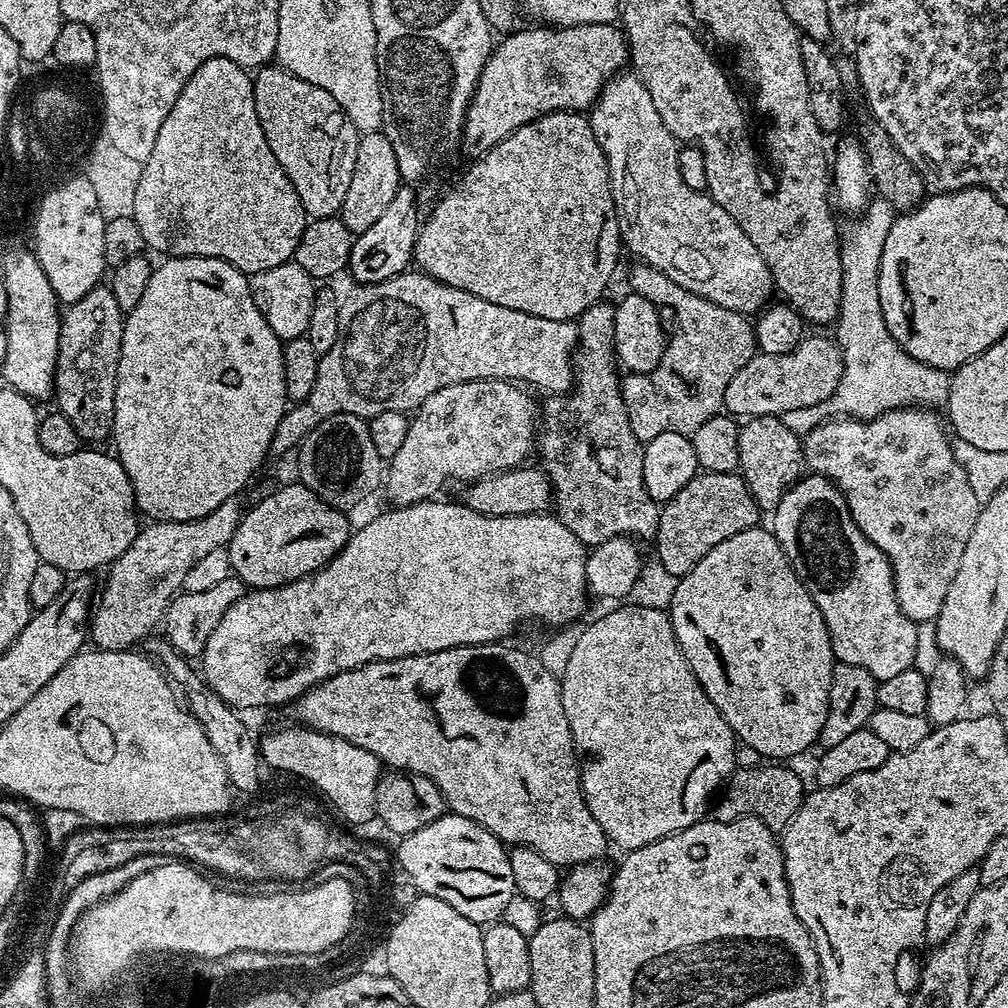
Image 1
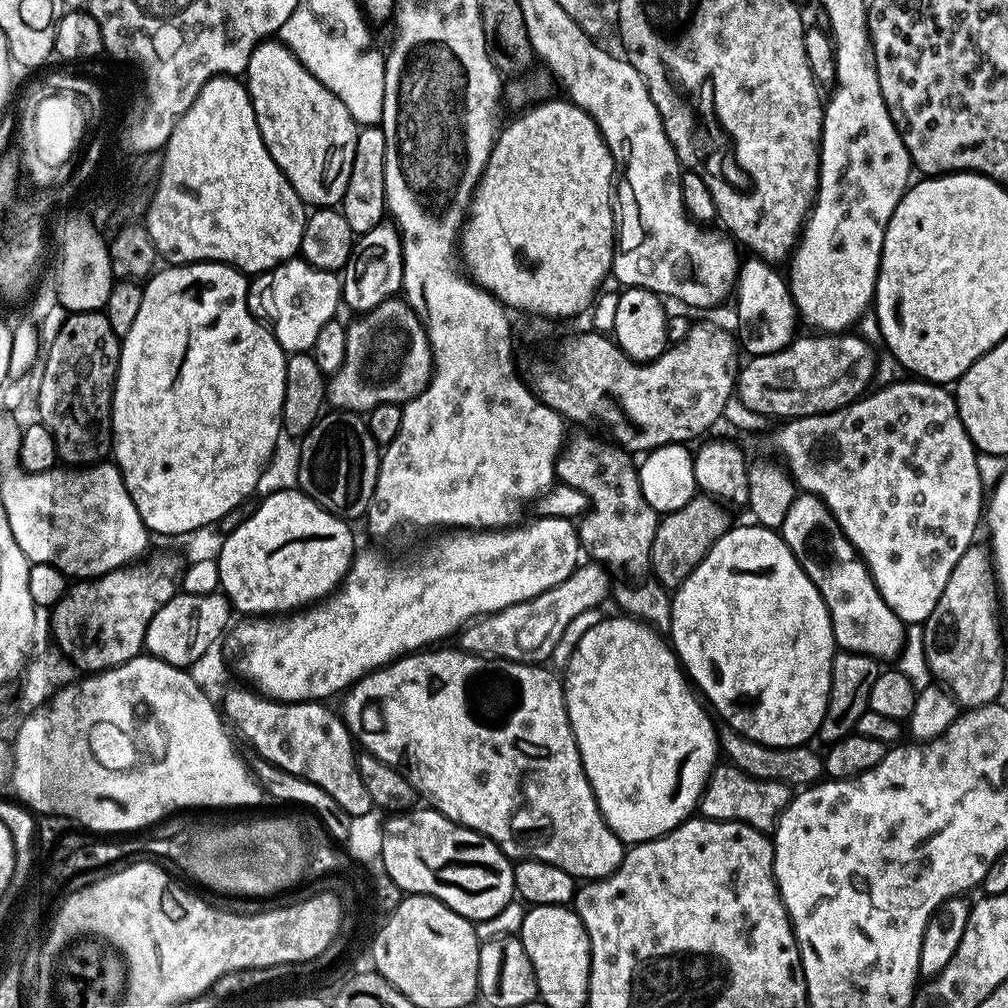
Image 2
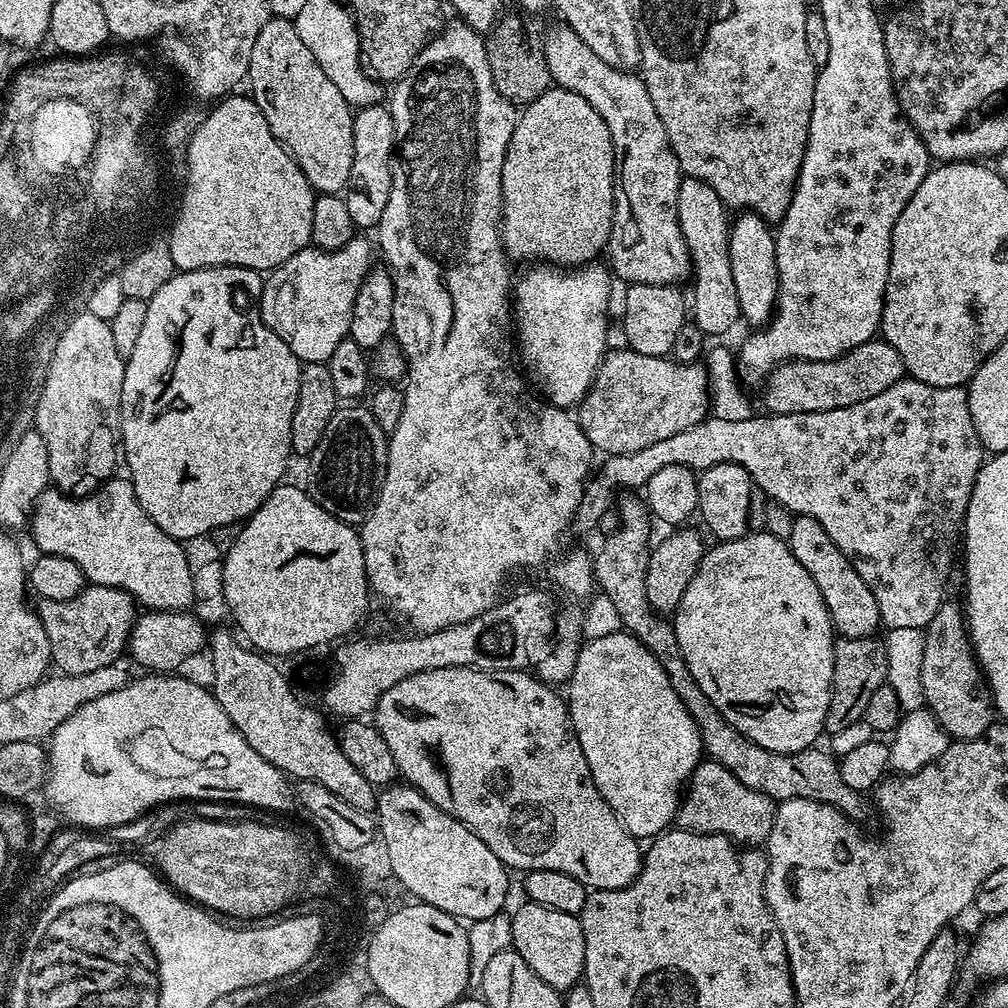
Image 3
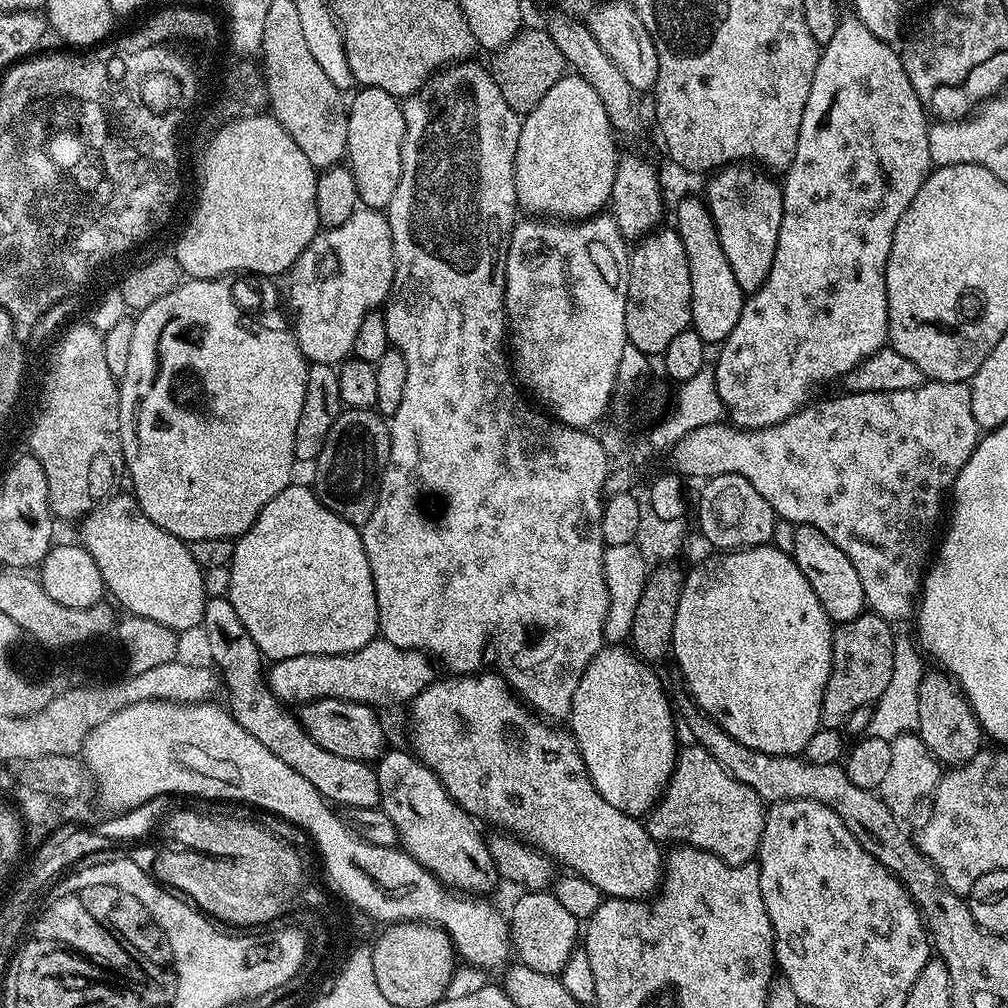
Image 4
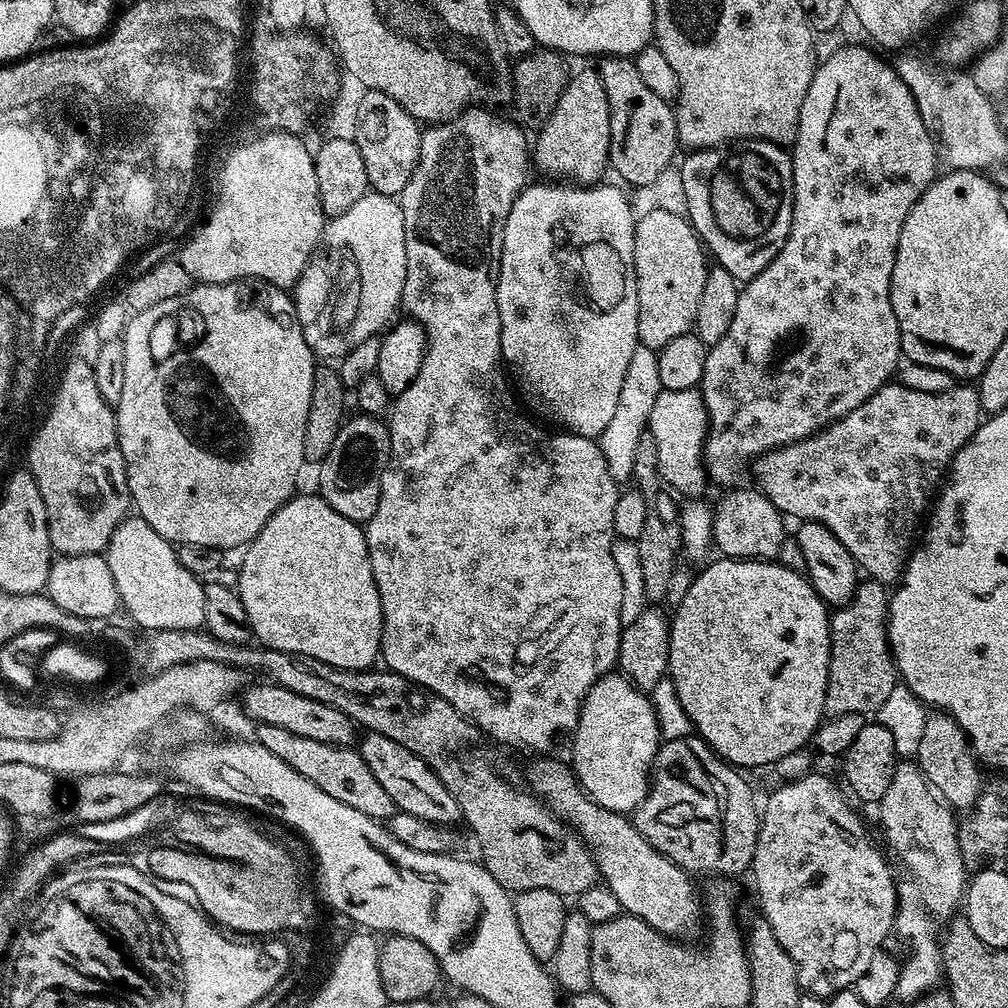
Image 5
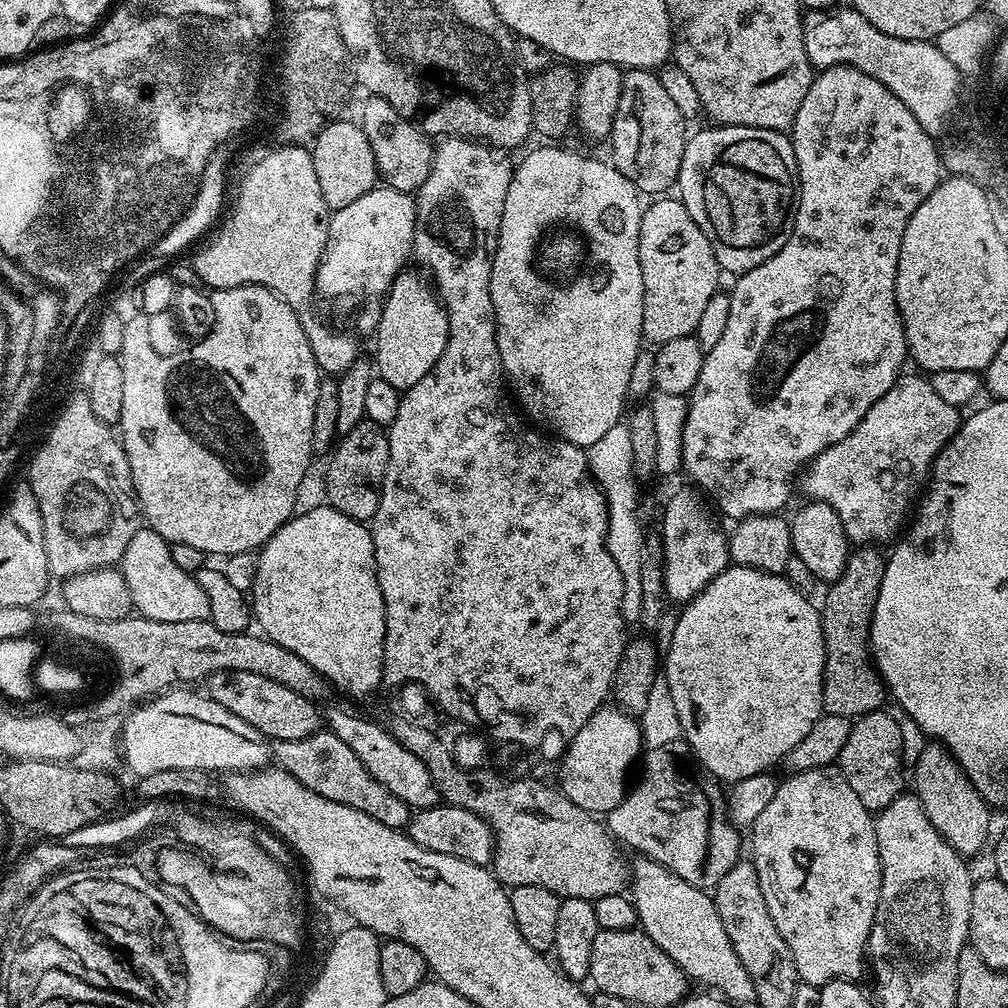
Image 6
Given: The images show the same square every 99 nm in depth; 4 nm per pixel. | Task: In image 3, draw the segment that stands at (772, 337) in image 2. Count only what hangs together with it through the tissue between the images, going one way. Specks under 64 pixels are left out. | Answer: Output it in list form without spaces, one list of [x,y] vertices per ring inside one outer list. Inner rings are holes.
[[[744,210],[739,213],[740,216],[731,221],[730,231],[728,233],[728,245],[730,246],[730,270],[734,274],[734,286],[738,289],[738,306],[740,307],[740,314],[743,323],[752,325],[748,326],[763,326],[772,319],[772,313],[776,310],[776,299],[778,298],[778,290],[780,289],[780,279],[778,278],[778,262],[776,261],[776,238],[773,229],[770,227],[769,221],[763,220],[761,216],[757,216],[755,212],[751,210]]]

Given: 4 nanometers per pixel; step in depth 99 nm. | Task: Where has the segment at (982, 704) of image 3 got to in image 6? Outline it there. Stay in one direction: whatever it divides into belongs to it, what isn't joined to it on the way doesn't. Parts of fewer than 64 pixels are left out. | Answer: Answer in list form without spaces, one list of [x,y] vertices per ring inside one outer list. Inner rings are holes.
[[[939,742],[925,743],[918,762],[911,769],[910,780],[916,783],[914,794],[922,802],[926,818],[942,838],[965,858],[984,848],[988,840],[988,812],[990,805],[978,794],[974,782],[964,772],[964,767],[955,760],[951,752]]]

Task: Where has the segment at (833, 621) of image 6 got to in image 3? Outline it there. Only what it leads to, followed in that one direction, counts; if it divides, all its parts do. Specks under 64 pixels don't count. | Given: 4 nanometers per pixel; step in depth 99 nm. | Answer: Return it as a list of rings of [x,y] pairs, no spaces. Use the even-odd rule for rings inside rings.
[[[875,635],[862,638],[840,636],[834,646],[834,678],[830,706],[826,710],[824,732],[831,734],[838,730],[846,730],[846,726],[854,726],[854,722],[864,719],[867,702],[878,690],[878,686],[882,686],[887,679],[886,650],[883,639]]]

